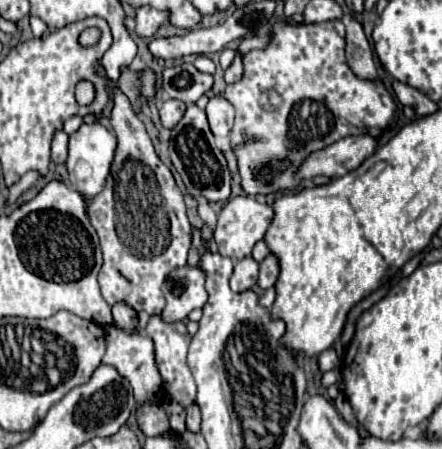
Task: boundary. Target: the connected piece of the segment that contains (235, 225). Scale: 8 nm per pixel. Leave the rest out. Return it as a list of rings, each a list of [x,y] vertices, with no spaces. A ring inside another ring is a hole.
[[[235,196],[231,198],[219,212],[217,218],[217,228],[215,228],[215,242],[219,248],[221,256],[229,256],[233,260],[241,260],[251,256],[253,246],[263,240],[269,224],[273,218],[273,210],[267,204],[259,204],[255,198],[251,196]]]

